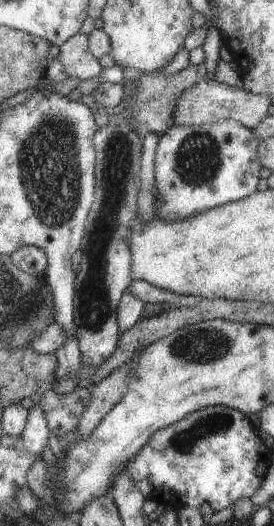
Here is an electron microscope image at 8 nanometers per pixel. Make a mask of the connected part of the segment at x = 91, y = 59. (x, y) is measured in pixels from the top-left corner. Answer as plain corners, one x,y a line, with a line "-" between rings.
74,34
58,47
58,61
64,68
68,78
76,78
80,82
98,76
100,64
88,48
88,38
84,34

